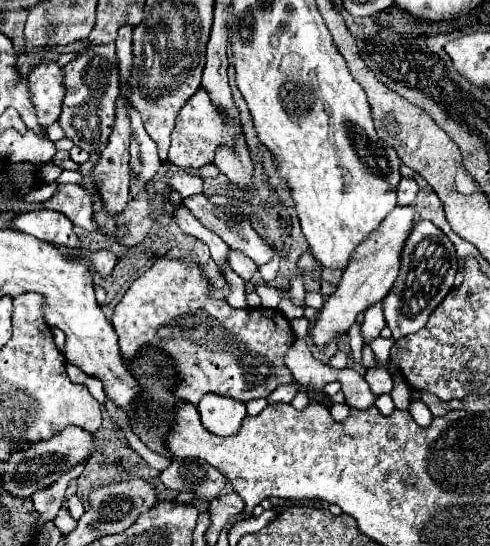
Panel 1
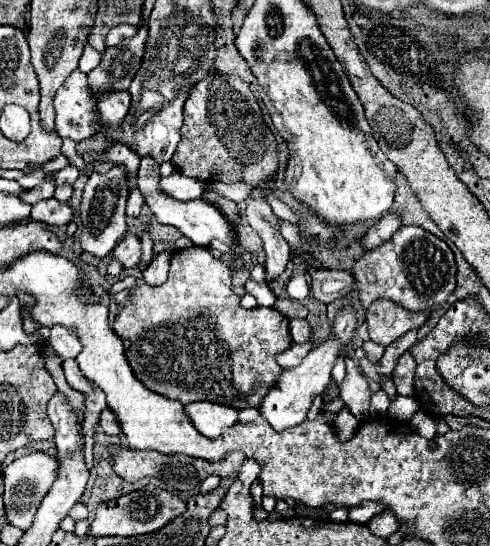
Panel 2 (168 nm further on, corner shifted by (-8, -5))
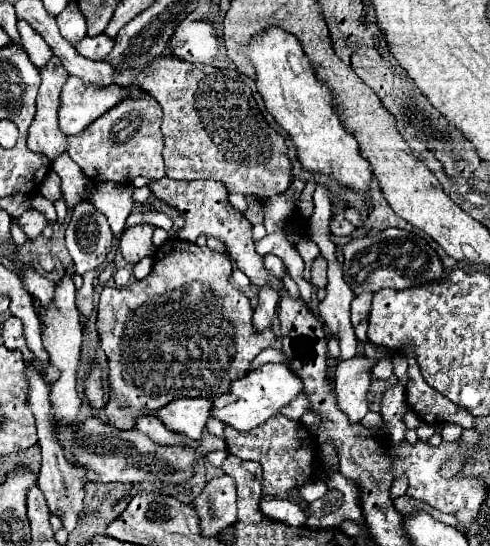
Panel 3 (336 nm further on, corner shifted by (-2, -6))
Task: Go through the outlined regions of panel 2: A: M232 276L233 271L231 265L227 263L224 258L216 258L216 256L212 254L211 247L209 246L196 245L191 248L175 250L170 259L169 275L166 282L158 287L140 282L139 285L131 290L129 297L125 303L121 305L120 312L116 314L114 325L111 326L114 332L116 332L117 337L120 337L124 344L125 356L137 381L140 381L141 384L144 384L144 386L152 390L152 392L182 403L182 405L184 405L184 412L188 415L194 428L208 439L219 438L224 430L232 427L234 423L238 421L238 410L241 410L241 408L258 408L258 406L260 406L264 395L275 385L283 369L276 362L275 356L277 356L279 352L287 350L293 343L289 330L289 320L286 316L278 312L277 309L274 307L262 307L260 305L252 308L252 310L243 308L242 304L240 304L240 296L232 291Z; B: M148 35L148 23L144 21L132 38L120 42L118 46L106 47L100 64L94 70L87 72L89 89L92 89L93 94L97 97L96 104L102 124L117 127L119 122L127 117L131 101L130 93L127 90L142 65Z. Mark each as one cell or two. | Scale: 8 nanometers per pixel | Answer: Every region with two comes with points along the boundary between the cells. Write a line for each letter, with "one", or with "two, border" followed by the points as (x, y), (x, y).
A: two, border (184, 405), (192, 401), (207, 400), (230, 405), (238, 409)
B: two, border (126, 91), (123, 89), (110, 90), (100, 93), (97, 97)

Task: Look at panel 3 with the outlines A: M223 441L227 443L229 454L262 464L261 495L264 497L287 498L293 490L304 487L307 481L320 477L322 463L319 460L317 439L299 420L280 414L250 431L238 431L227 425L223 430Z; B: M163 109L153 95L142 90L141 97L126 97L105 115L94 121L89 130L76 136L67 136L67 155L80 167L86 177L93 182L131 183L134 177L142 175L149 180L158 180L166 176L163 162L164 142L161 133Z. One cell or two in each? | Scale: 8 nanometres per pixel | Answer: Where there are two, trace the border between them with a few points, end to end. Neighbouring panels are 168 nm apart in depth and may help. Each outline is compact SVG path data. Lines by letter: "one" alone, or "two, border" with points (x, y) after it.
A: one
B: one

